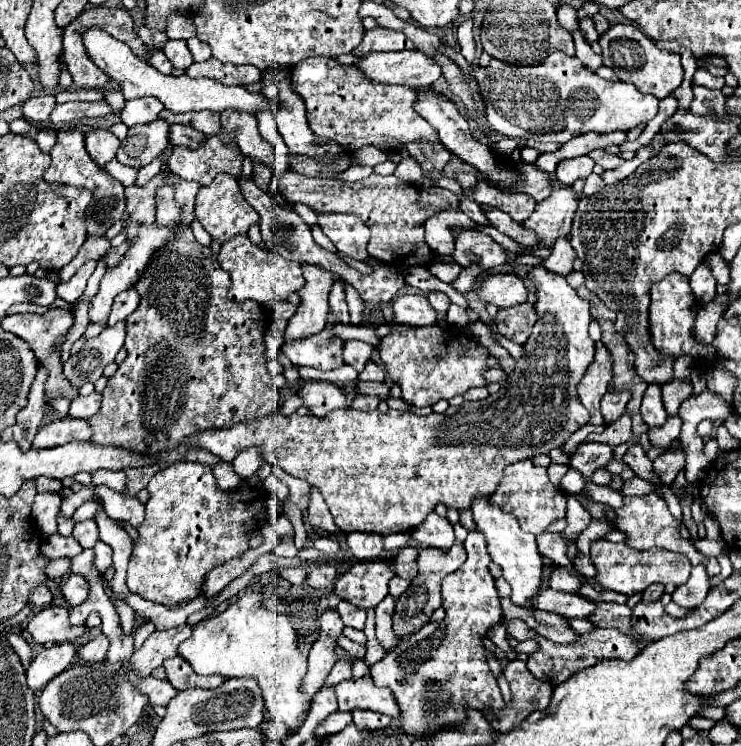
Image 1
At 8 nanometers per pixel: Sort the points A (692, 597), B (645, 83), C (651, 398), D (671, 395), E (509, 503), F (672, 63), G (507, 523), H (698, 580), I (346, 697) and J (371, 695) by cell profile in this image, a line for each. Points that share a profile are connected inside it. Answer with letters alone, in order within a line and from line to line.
A H
B F
C
D
E
G
I J

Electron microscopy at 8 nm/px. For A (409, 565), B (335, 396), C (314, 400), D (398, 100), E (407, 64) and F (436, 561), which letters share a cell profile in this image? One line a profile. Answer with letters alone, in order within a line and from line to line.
A
B C
D
E
F

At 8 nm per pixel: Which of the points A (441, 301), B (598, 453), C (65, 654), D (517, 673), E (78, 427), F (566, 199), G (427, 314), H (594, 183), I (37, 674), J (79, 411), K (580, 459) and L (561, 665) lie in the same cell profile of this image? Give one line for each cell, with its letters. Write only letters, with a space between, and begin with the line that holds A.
A
B K
C I
D
E
F
G
H
J
L

